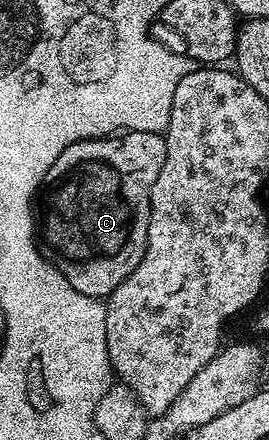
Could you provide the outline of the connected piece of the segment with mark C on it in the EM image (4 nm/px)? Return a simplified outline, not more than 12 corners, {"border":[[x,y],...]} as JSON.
{"border":[[161,134],[68,145],[41,246],[108,297],[144,257]]}

